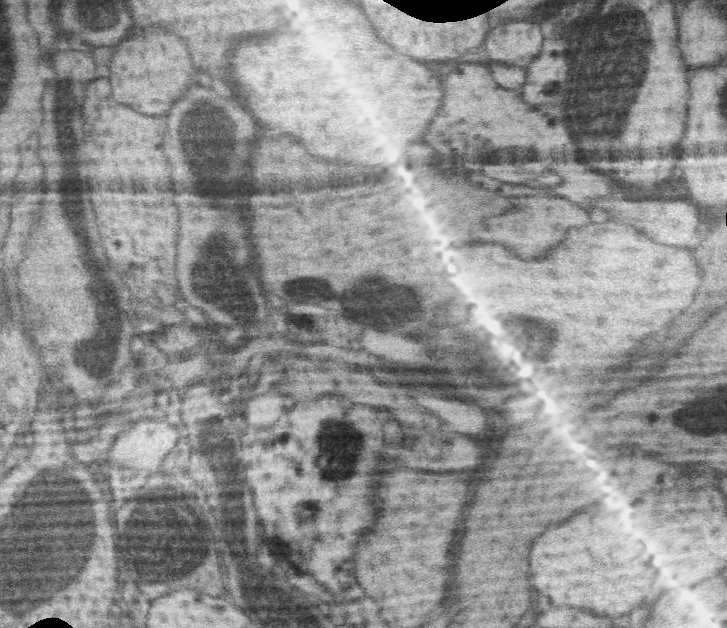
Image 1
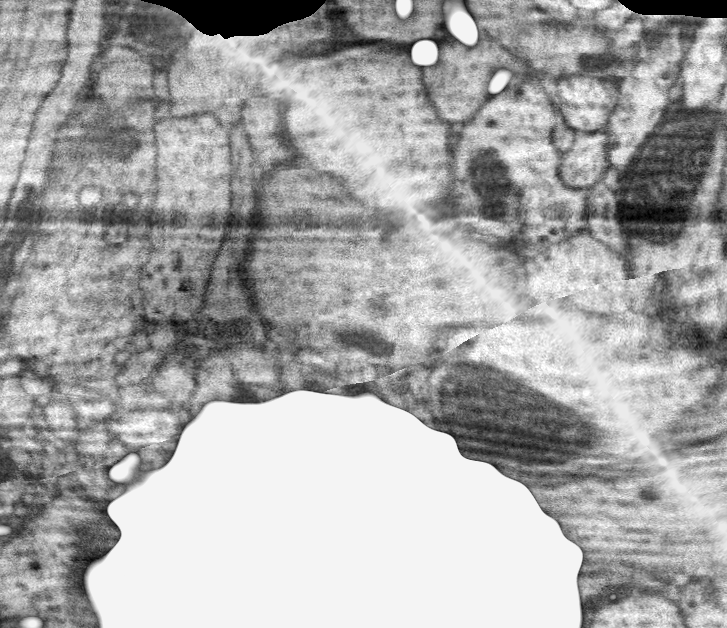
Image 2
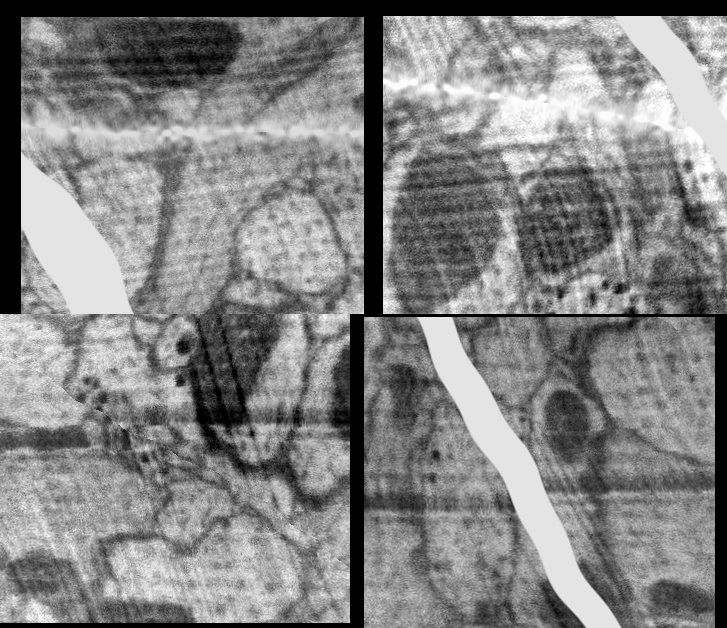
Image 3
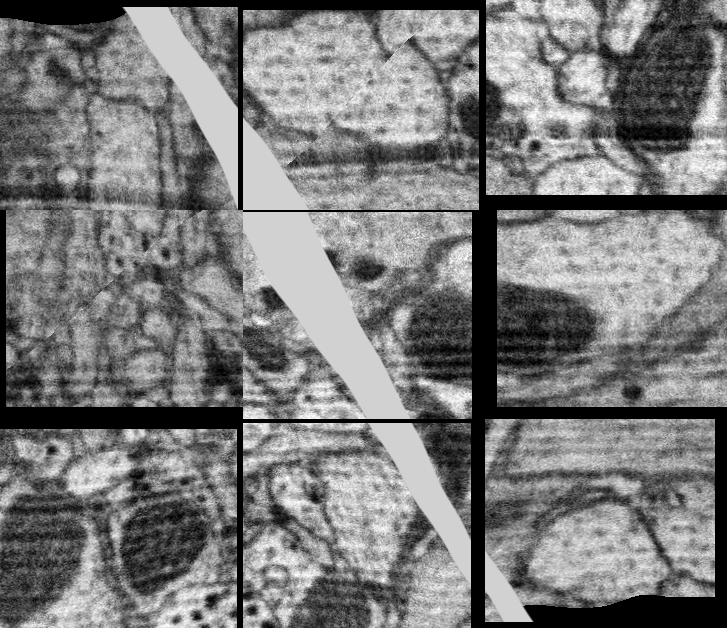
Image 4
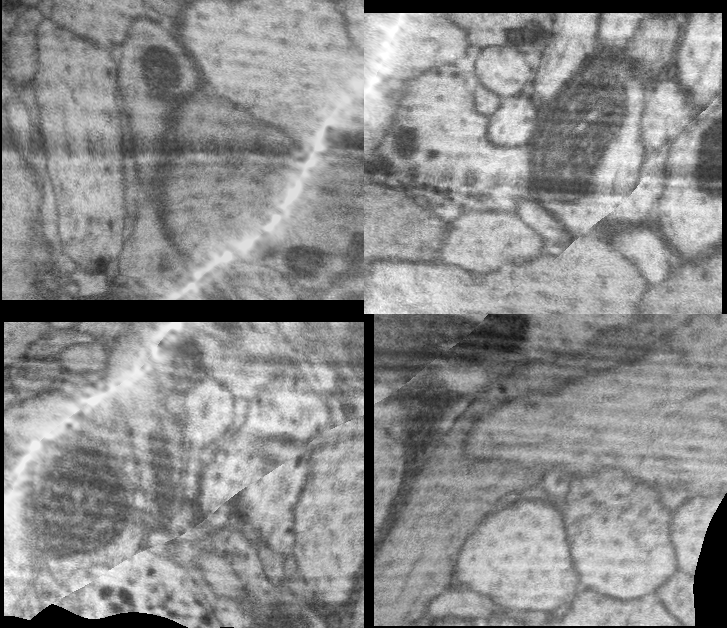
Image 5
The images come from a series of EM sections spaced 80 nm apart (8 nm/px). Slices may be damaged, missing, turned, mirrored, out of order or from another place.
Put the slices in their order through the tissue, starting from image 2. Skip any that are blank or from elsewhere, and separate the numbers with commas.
2, 4, 5, 3, 1

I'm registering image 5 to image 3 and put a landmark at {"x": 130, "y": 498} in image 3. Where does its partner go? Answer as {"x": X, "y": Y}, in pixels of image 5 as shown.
{"x": 416, "y": 225}

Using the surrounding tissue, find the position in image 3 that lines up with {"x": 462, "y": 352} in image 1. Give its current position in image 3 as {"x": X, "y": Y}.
{"x": 132, "y": 41}

